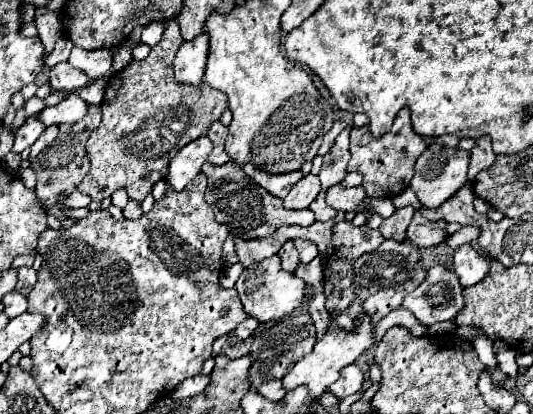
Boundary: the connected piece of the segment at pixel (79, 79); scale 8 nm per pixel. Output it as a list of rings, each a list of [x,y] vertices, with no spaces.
[[[68,62],[56,64],[50,70],[50,86],[52,90],[62,90],[62,92],[74,92],[90,84],[90,78],[82,72],[72,68]]]

